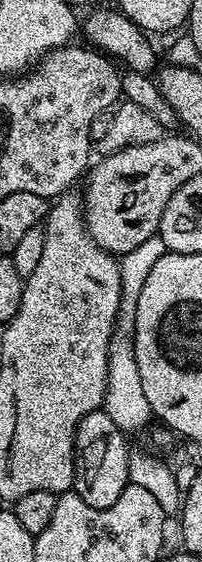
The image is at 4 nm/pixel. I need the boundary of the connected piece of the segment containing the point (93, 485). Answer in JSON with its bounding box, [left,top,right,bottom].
[73,408,131,509]

